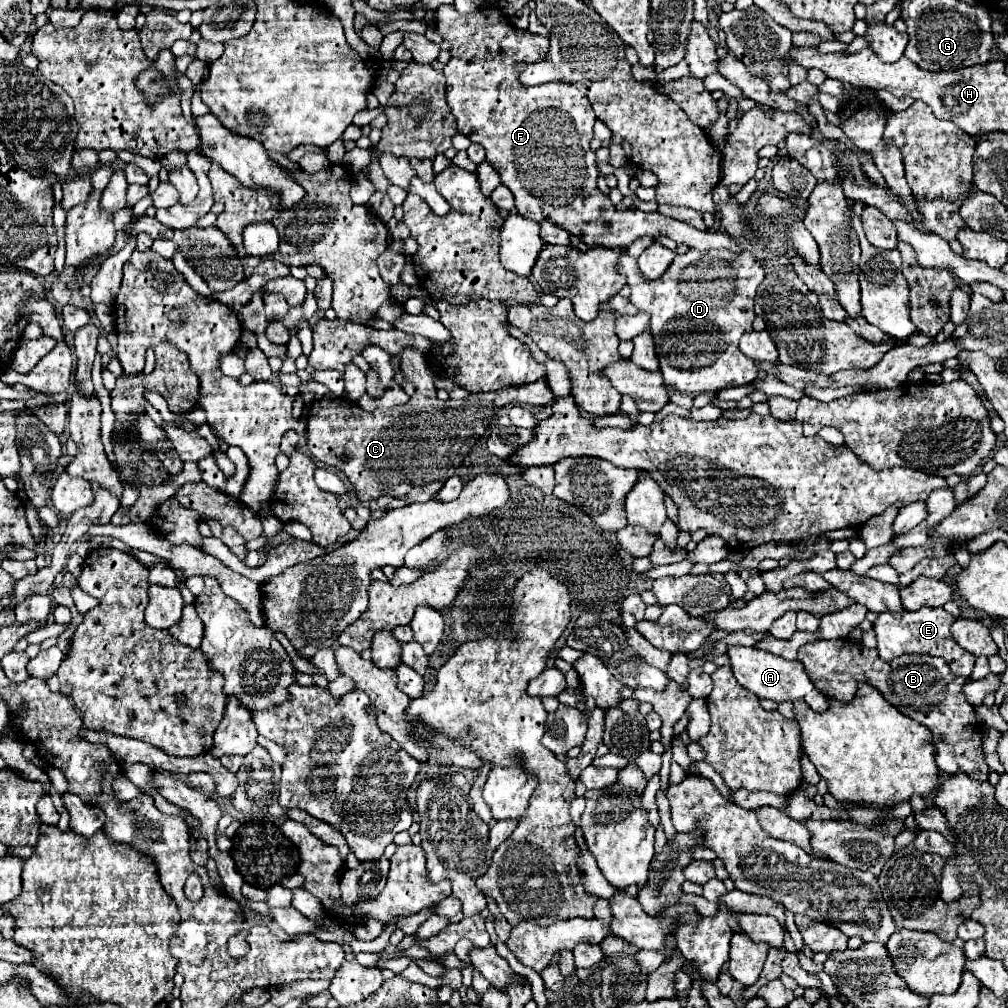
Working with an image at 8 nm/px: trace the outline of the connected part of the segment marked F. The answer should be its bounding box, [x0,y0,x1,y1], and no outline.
[433,4,741,252]

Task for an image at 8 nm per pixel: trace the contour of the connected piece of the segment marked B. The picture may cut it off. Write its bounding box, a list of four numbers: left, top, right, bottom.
[797,640,989,780]

